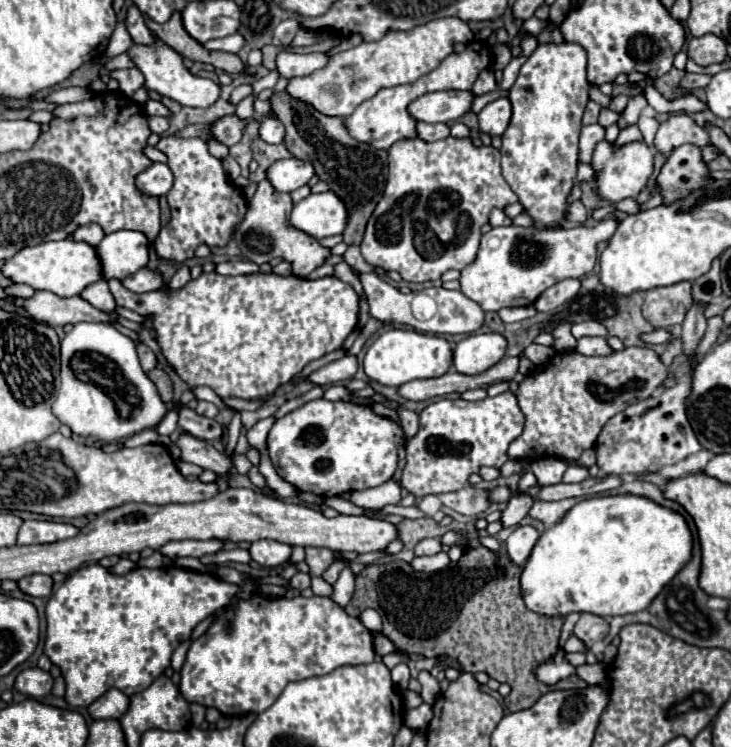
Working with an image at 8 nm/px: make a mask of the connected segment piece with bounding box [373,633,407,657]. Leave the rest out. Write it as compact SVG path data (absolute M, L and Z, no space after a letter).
M375 633L373 635L373 645L375 645L375 653L377 655L389 655L389 653L399 653L399 655L407 655L405 651L401 651L401 649L397 649L395 645L393 645L393 641L389 641L383 633Z

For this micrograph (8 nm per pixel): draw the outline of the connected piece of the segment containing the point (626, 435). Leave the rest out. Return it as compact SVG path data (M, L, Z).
M689 381L677 383L671 389L645 401L629 405L625 411L613 415L601 429L595 441L597 467L603 475L649 473L657 467L667 467L683 461L701 449L685 413L685 397L689 395Z

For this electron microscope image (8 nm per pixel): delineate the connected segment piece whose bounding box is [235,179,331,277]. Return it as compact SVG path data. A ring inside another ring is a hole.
M259 181L255 195L247 201L247 213L245 219L235 229L235 243L241 249L243 257L249 261L261 265L269 263L273 257L283 257L293 265L293 273L299 277L307 277L313 269L325 263L325 259L331 255L329 249L321 247L317 239L309 237L307 233L301 233L299 229L293 229L289 225L289 213L293 209L293 201L287 193L277 193L269 181Z

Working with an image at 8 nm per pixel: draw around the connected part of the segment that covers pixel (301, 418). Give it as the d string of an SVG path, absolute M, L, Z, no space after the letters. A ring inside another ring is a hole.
M327 399L309 401L307 405L277 419L267 437L269 457L271 457L271 463L277 469L277 473L285 481L295 485L299 491L307 491L307 493L313 493L319 497L343 495L343 493L349 493L355 489L377 487L377 485L389 481L399 465L397 449L403 443L405 443L405 431L391 417L377 415L367 405L355 405L355 403L345 403L345 401L333 403Z

